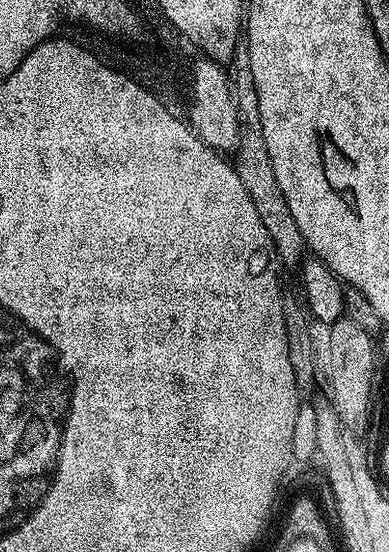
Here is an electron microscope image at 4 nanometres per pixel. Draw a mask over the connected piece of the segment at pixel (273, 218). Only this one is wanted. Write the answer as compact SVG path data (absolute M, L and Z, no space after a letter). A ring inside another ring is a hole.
M240 39L234 46L234 55L229 61L231 66L232 88L235 93L235 103L238 109L239 121L239 146L236 148L235 168L241 183L249 192L249 197L256 206L257 215L264 222L265 229L269 232L272 250L278 262L292 269L298 268L305 257L306 243L303 234L297 229L293 213L289 210L280 185L277 184L276 173L265 146L265 137L261 126L261 113L258 104L256 82L253 79L252 65L250 64L249 45L246 40Z

